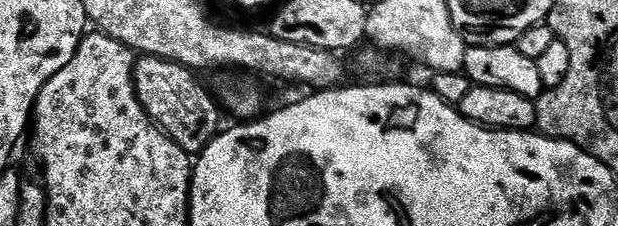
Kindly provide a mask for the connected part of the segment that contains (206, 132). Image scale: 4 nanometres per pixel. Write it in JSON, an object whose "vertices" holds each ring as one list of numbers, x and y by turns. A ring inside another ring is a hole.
{"vertices":[[142,55,134,65,134,88,140,105,166,136,191,153,201,153,220,133,218,107,197,78,201,79,191,68,155,55]]}

